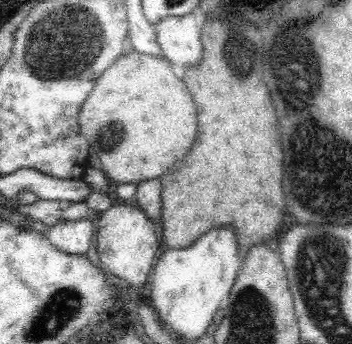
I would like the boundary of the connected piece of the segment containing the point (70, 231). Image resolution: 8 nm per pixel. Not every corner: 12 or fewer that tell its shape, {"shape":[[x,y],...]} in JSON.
{"shape":[[93,217],[55,220],[46,236],[60,251],[86,255]]}

